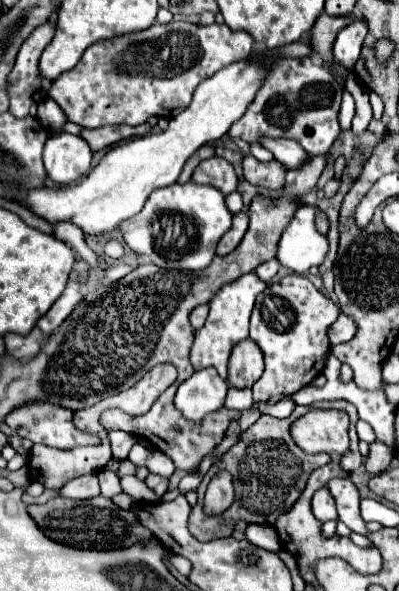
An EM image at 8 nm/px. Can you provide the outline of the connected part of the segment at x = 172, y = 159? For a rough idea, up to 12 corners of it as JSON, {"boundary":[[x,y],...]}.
{"boundary":[[242,60],[190,106],[108,150],[80,184],[16,200],[48,222],[104,234],[174,184],[262,86]]}

